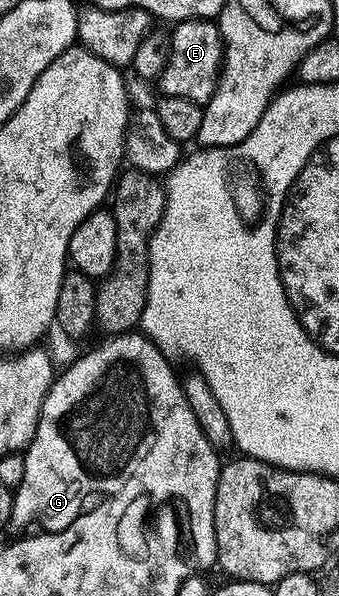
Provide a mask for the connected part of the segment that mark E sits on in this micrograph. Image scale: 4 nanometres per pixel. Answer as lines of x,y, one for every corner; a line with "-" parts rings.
213,19
180,20
173,25
173,28
174,32
169,33
168,66
164,66
164,74
160,78
161,95
188,98
205,106
214,97
218,79
222,74
224,49
220,30

